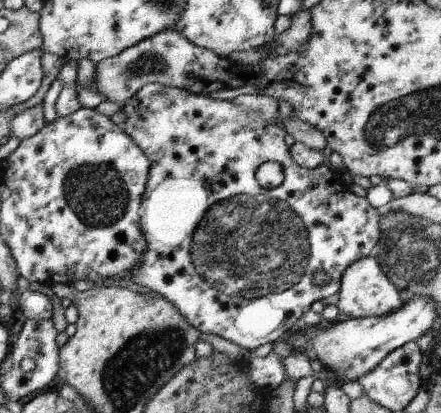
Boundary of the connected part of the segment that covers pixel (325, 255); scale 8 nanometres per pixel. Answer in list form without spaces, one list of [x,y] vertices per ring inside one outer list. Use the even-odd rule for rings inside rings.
[[[159,83],[146,84],[126,100],[122,107],[125,114],[125,122],[122,125],[124,131],[141,148],[145,148],[145,152],[149,152],[149,160],[153,160],[153,172],[148,172],[149,192],[144,192],[145,208],[140,208],[140,227],[145,228],[144,236],[149,236],[148,247],[141,258],[142,264],[131,272],[128,278],[171,301],[189,324],[199,332],[216,334],[251,351],[267,342],[273,343],[283,338],[283,334],[289,328],[293,328],[295,322],[299,322],[299,318],[302,318],[315,300],[337,294],[347,268],[358,260],[369,257],[381,236],[379,222],[382,210],[371,206],[365,197],[347,190],[343,174],[323,164],[314,169],[301,167],[292,159],[290,148],[285,143],[287,132],[281,127],[282,119],[278,108],[279,101],[269,95],[255,93],[239,95],[232,100],[222,100],[190,93],[177,87],[166,87]],[[267,161],[278,162],[283,167],[283,182],[274,189],[264,189],[256,179],[258,166]],[[320,270],[327,270],[327,274],[331,276],[331,282],[322,287],[315,286],[312,281],[313,273]]]

